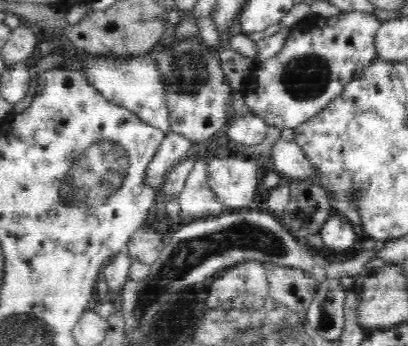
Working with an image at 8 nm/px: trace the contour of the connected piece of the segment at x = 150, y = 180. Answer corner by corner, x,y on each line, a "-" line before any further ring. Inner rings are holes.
169,134
148,165
145,186
153,191
159,190
165,184
167,174
186,156
190,146
189,142
182,141
175,134

